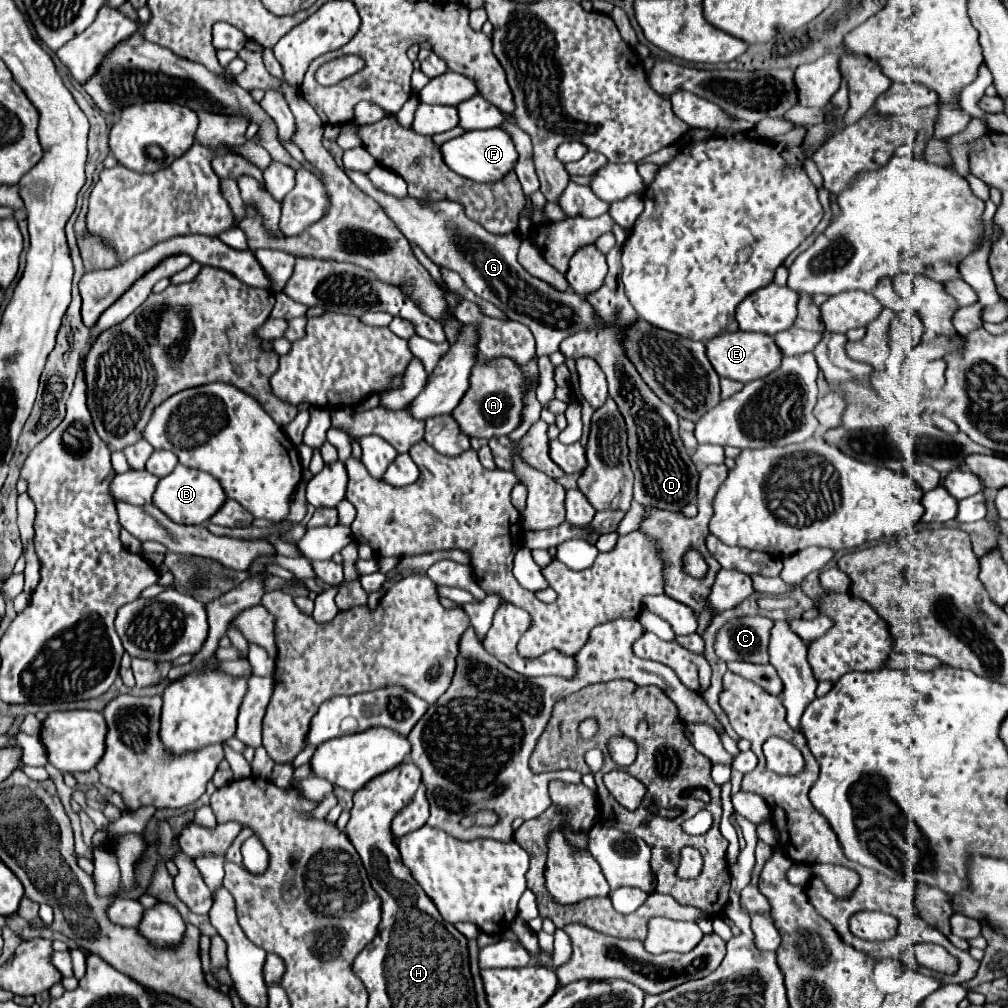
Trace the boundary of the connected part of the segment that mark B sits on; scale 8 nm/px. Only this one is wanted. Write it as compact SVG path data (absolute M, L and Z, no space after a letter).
M179 464L169 476L161 478L157 484L157 490L153 494L153 504L157 508L161 508L167 516L171 516L173 522L181 522L181 524L203 524L207 522L227 500L221 484L217 478L213 478L207 472L201 470L193 470L193 468L185 468L183 464Z

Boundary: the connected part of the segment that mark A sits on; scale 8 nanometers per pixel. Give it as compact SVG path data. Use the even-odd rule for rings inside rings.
M507 356L501 358L481 358L477 362L477 368L473 368L473 384L469 386L469 392L461 398L461 404L453 410L453 418L461 424L461 430L467 436L475 438L499 438L507 436L515 428L521 426L521 412L523 412L523 400L525 400L525 390L527 386L537 386L539 378L527 378L521 372L521 366L513 362ZM499 360L507 360L509 366L509 376L499 378L497 376L497 364Z

